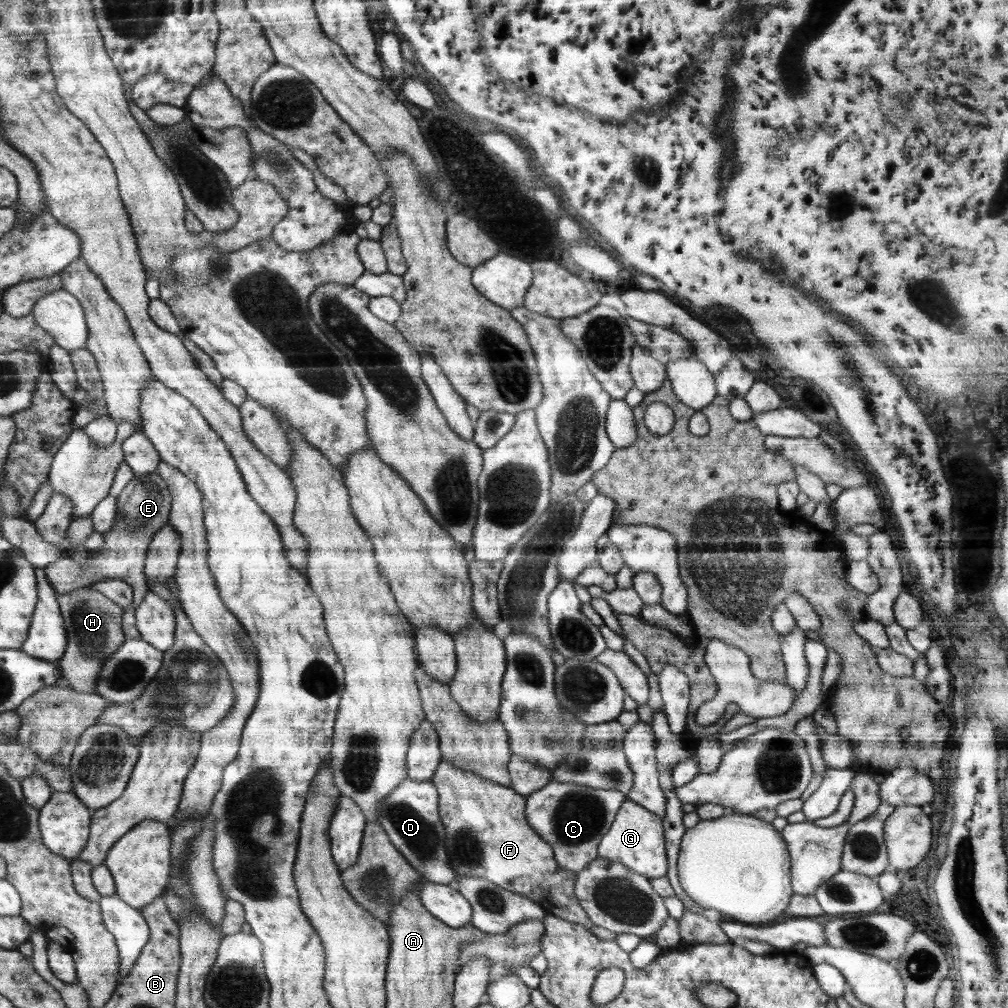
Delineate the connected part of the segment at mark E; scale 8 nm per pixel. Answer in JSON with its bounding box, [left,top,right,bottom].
[44,471,172,607]

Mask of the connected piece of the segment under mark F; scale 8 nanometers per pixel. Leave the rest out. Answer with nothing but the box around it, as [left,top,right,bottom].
[430,758,593,930]

